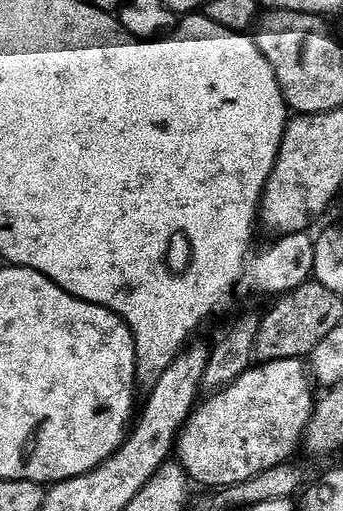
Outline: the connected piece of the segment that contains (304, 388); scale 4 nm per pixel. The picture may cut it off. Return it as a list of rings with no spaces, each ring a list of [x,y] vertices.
[[[299,358],[291,359],[265,359],[257,362],[255,365],[249,365],[242,374],[237,376],[231,383],[217,390],[215,393],[209,394],[209,399],[197,402],[193,412],[188,416],[187,423],[180,428],[178,438],[174,444],[174,455],[179,466],[183,467],[189,480],[200,483],[205,483],[208,489],[219,489],[230,486],[232,483],[246,481],[252,475],[256,475],[259,471],[266,470],[276,463],[283,463],[289,458],[288,455],[296,447],[296,442],[301,442],[302,436],[305,434],[308,419],[312,416],[314,406],[314,394],[312,395],[312,387],[314,388],[313,380],[310,378],[309,372],[306,370],[305,364]]]

